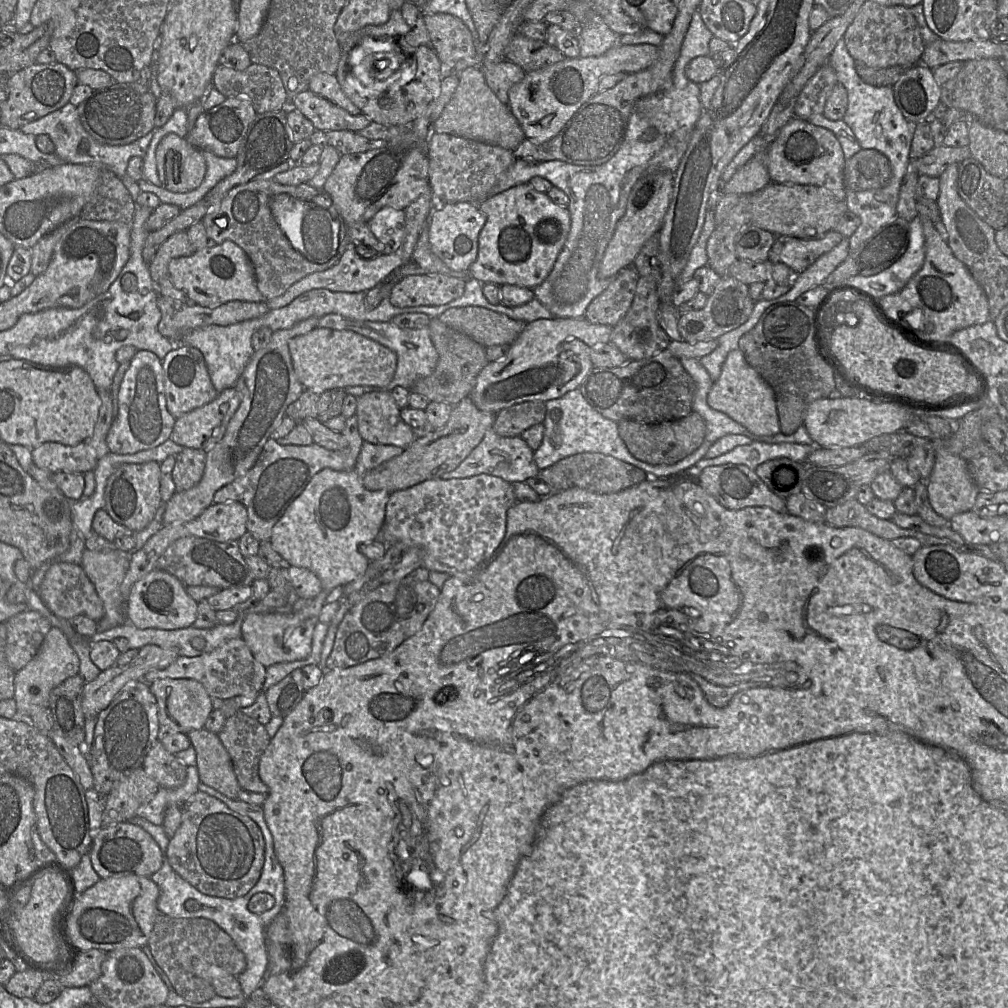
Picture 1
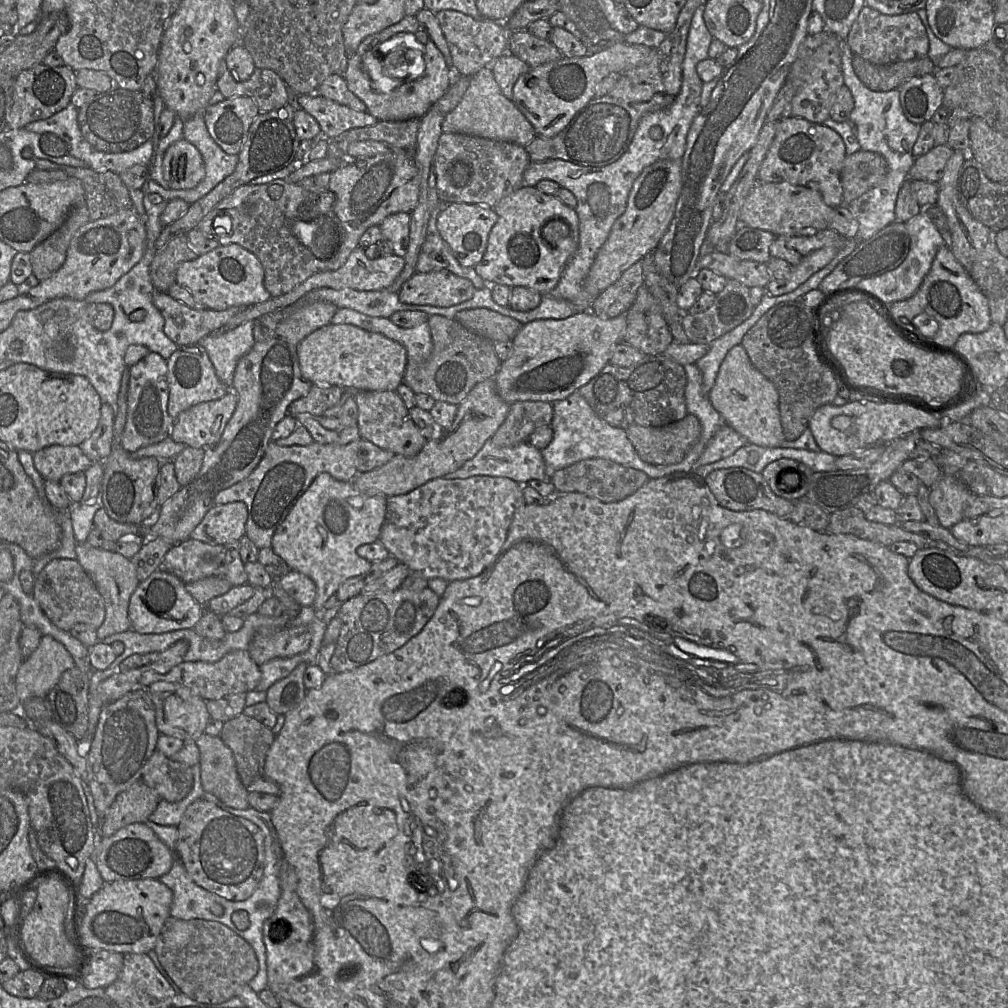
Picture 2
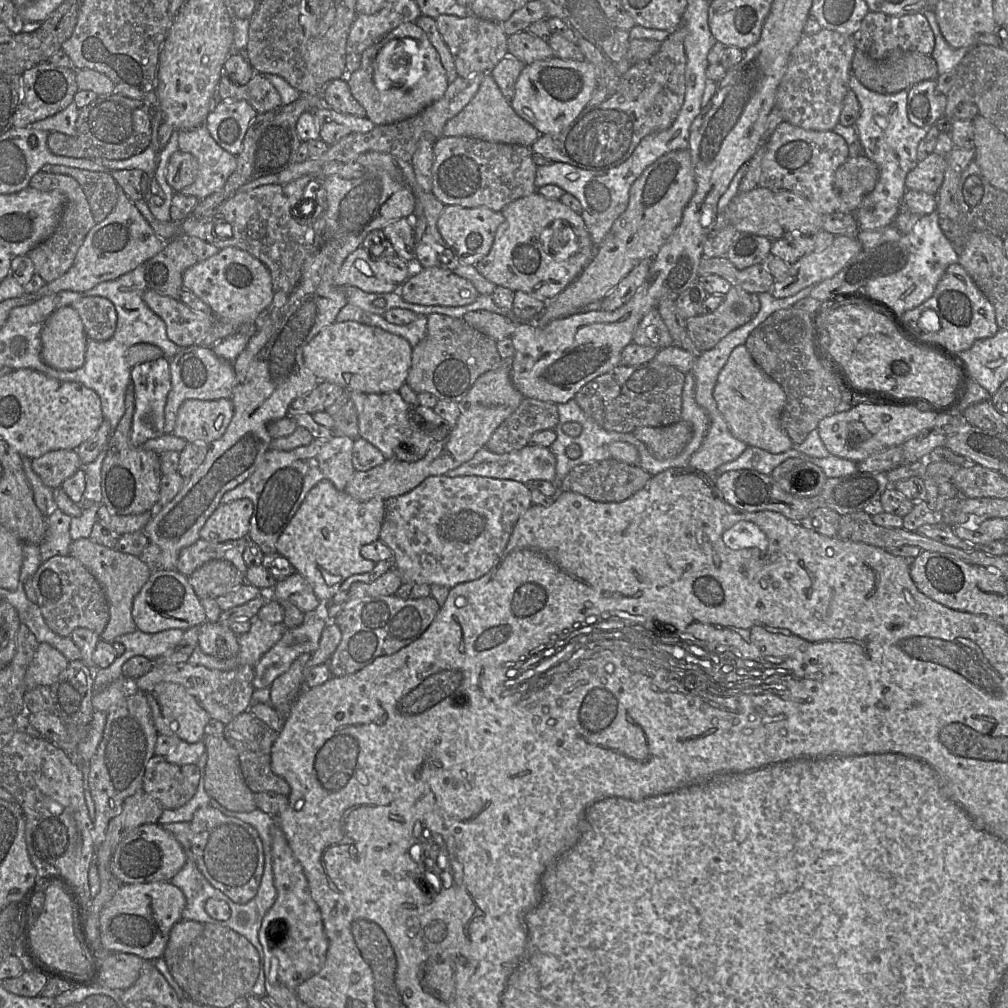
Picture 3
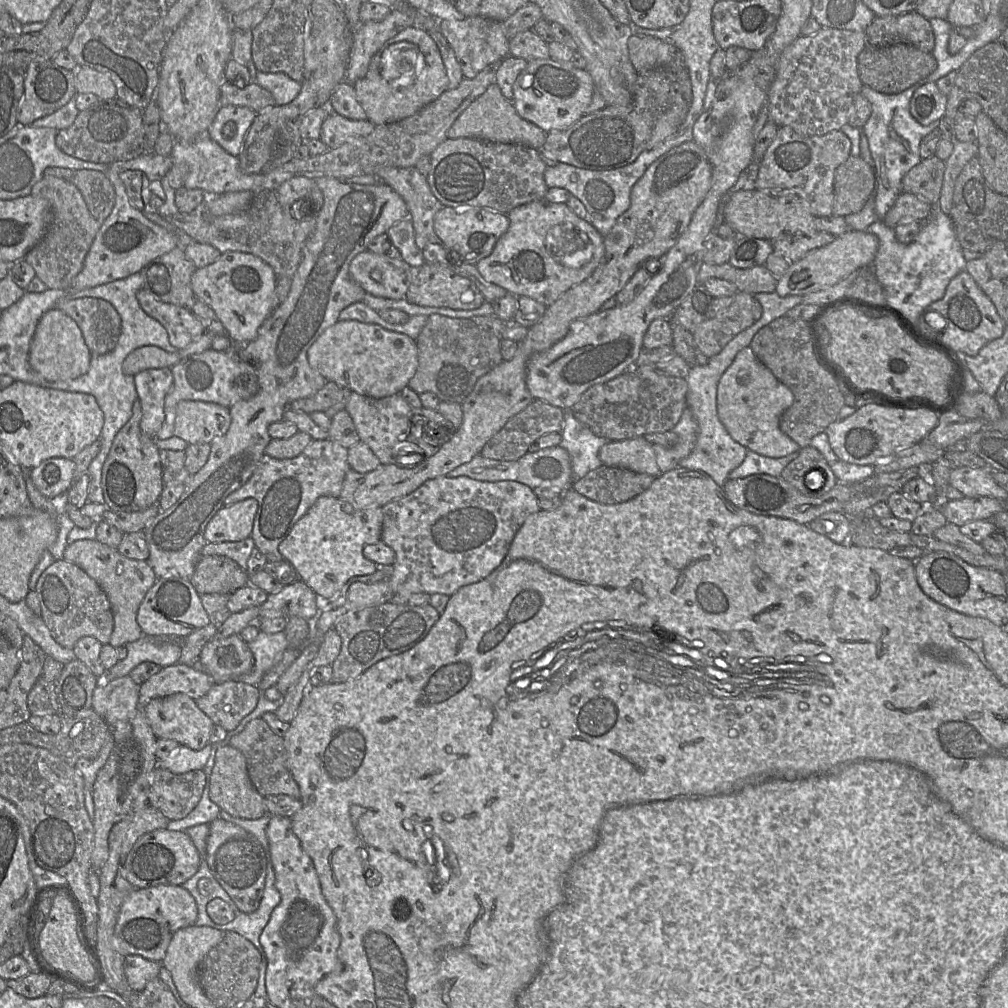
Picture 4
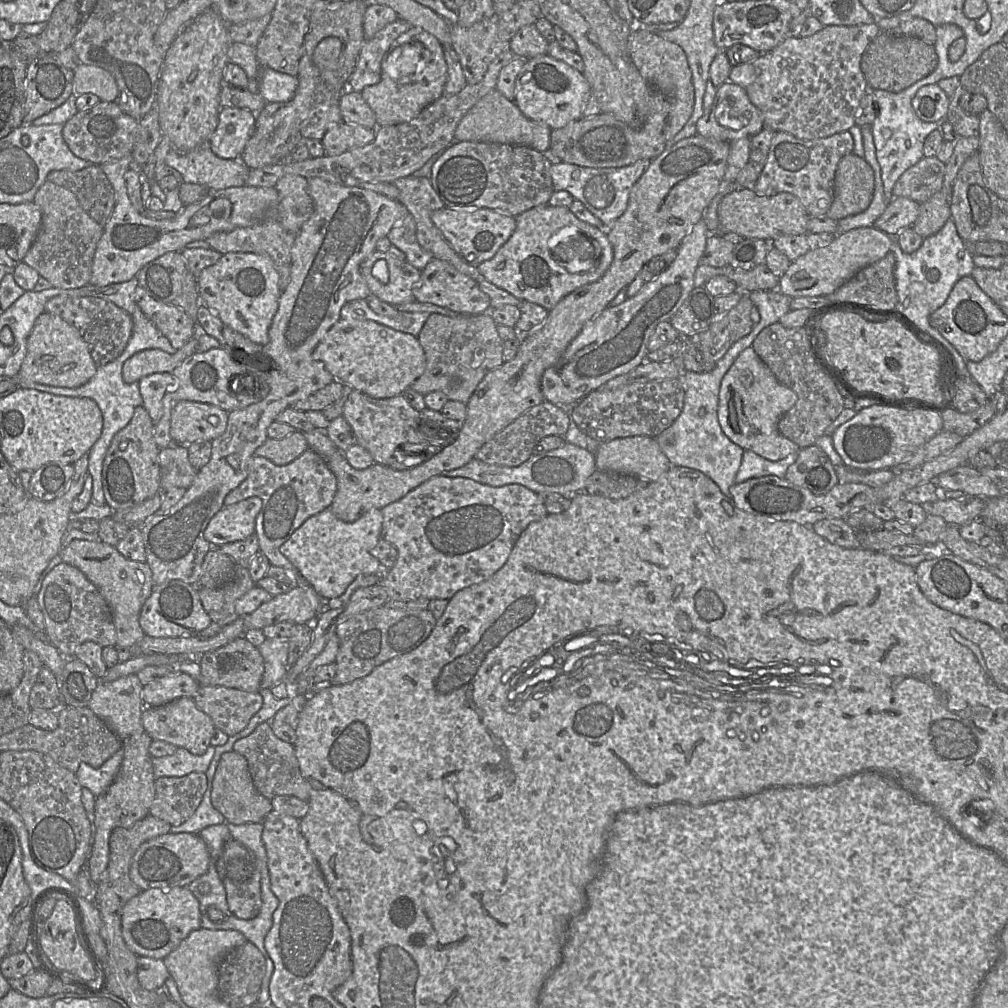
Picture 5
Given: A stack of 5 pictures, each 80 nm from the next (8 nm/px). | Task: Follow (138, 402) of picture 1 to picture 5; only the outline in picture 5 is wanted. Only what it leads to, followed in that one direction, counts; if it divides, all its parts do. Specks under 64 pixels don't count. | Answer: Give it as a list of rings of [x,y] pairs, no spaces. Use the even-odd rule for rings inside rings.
[[[154,373],[143,377],[139,382],[143,407],[152,421],[157,423],[163,415],[163,397],[174,385],[172,373]]]

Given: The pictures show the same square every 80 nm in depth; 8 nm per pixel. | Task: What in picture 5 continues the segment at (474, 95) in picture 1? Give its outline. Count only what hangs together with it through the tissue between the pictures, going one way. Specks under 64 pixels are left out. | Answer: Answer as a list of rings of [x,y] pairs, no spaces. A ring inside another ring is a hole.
[[[497,89],[481,98],[461,119],[454,133],[455,141],[483,141],[522,145],[540,152],[549,150],[552,129],[527,118],[513,102]]]

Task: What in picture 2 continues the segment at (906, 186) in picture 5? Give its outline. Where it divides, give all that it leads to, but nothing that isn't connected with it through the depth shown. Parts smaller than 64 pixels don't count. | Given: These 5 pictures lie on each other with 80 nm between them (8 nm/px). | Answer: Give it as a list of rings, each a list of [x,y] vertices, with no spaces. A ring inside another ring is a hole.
[[[948,144],[934,146],[928,153],[915,159],[909,171],[908,179],[938,183],[944,174],[948,160],[954,152],[955,150]]]

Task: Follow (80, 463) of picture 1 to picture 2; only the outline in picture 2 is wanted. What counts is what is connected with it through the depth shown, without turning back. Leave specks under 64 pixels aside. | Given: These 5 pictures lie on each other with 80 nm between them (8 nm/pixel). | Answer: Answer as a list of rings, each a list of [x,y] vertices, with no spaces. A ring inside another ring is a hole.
[[[50,445],[33,453],[33,459],[45,480],[58,482],[64,475],[85,472],[93,464],[80,446]]]

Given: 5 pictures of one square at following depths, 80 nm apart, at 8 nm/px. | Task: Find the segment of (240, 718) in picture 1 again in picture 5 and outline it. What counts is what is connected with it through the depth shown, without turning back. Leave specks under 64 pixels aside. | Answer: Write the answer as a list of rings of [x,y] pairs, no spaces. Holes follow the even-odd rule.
[[[270,722],[259,724],[248,736],[237,740],[233,750],[246,758],[253,783],[265,798],[271,801],[275,796],[288,795],[308,802],[309,789],[301,775],[294,746],[277,738]]]

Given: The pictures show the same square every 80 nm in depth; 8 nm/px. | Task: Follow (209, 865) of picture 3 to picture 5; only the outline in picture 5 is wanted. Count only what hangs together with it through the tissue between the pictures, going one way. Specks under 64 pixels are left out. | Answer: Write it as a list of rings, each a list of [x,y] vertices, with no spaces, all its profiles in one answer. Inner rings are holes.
[[[230,838],[215,862],[219,878],[224,884],[227,904],[232,914],[239,919],[255,918],[261,909],[261,872],[253,853],[244,845]]]

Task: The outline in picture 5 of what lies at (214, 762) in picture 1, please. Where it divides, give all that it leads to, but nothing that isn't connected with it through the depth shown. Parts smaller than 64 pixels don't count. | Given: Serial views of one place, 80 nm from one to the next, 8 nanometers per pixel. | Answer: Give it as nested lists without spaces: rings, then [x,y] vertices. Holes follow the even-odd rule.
[[[235,750],[222,754],[212,782],[211,801],[213,806],[231,824],[263,823],[272,811],[271,801],[256,789],[250,775],[246,758]]]

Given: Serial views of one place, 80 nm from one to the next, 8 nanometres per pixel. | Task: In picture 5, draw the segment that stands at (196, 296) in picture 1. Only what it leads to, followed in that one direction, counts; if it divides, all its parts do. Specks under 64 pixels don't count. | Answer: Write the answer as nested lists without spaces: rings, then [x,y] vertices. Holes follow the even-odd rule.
[[[245,252],[226,253],[217,263],[203,269],[196,281],[202,303],[225,325],[261,346],[269,342],[269,328],[281,294],[277,268],[269,257]]]

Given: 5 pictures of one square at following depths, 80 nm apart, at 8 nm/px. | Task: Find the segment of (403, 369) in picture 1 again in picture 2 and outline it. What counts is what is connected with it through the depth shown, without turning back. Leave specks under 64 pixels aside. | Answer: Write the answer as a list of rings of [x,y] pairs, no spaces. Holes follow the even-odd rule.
[[[340,308],[334,314],[331,324],[354,325],[398,342],[407,351],[407,363],[424,362],[433,350],[430,327],[427,322],[404,329],[395,325],[389,318],[370,317],[349,308]]]

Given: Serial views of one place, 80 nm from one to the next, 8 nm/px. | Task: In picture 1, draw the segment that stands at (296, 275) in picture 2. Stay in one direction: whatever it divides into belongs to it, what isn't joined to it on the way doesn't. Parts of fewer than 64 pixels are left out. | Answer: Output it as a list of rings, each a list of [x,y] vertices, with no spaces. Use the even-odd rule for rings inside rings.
[[[270,179],[251,180],[246,184],[232,188],[220,203],[201,220],[207,235],[216,244],[232,241],[246,253],[254,269],[257,288],[265,300],[279,297],[294,283],[313,272],[327,270],[335,265],[342,256],[341,254],[336,254],[330,261],[319,264],[309,261],[293,248],[269,208],[270,197],[280,193],[287,193],[297,199],[313,201],[318,206],[327,209],[332,215],[337,214],[330,195],[321,189],[316,189],[308,183],[295,186],[282,185]],[[218,217],[227,219],[227,227],[223,230],[220,230],[215,222]]]

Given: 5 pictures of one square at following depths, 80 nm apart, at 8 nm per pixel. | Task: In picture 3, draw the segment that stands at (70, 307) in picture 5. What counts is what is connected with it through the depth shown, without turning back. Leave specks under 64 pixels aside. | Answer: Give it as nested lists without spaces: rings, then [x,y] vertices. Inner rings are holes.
[[[84,297],[74,302],[71,307],[77,311],[88,339],[106,341],[114,335],[117,312],[108,299]]]

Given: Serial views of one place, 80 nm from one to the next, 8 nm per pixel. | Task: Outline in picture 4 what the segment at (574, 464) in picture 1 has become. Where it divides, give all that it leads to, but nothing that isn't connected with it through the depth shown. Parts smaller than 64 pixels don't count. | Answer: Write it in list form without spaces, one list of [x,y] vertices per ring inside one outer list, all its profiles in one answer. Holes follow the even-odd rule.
[[[601,465],[573,481],[571,488],[586,498],[602,504],[628,501],[647,490],[654,477],[633,470]]]

